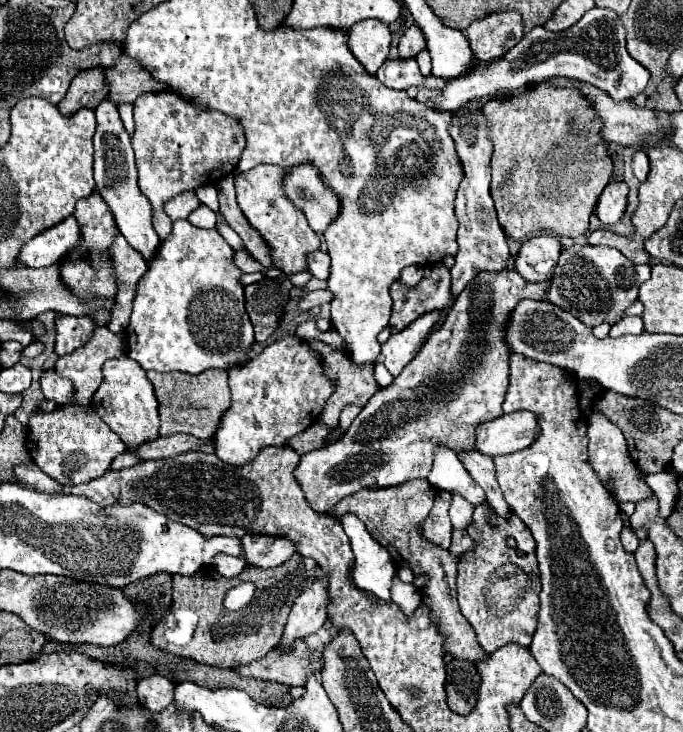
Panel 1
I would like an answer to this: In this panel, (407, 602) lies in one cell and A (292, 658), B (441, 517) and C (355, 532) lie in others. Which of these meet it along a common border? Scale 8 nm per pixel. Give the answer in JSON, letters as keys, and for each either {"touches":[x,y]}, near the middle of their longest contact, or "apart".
{"A":"apart","B":"apart","C":{"touches":[390,587]}}

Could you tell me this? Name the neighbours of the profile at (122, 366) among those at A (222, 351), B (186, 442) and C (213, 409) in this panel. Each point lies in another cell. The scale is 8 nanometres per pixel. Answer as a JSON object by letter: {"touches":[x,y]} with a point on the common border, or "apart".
{"A":{"touches":[136,362]},"B":{"touches":[144,442]},"C":{"touches":[156,400]}}

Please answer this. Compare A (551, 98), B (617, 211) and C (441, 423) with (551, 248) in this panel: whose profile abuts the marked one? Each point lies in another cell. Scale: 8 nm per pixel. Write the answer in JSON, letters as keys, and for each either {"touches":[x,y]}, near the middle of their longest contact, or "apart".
{"A":{"touches":[534,234]},"B":"apart","C":{"touches":[528,281]}}

